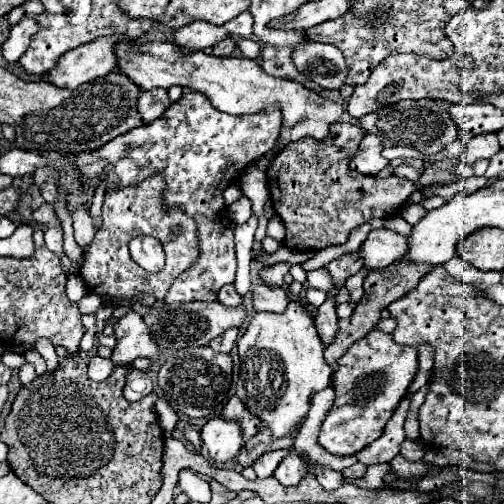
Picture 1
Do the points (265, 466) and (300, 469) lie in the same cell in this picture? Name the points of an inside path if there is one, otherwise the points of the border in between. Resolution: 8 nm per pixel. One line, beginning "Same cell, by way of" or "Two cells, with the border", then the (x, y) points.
Two cells, with the border (274, 476), (276, 469), (280, 466), (280, 463), (292, 451)

